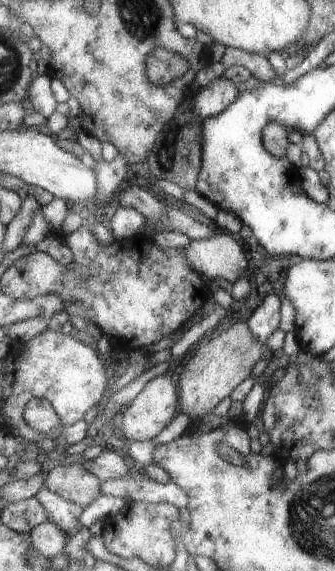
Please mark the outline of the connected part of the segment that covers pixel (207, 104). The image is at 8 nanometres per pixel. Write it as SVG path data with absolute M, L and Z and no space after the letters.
M221 76L198 88L192 96L193 111L203 119L220 115L239 97L239 86Z

